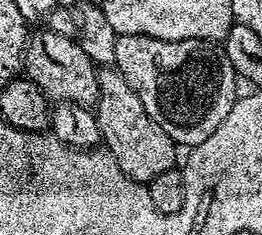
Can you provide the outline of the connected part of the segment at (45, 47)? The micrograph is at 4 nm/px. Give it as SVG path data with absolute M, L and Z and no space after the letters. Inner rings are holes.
M47 28L31 35L24 48L23 73L53 103L73 102L79 106L91 107L98 96L98 76L96 63L82 52L79 42L75 38L67 38L58 32Z

